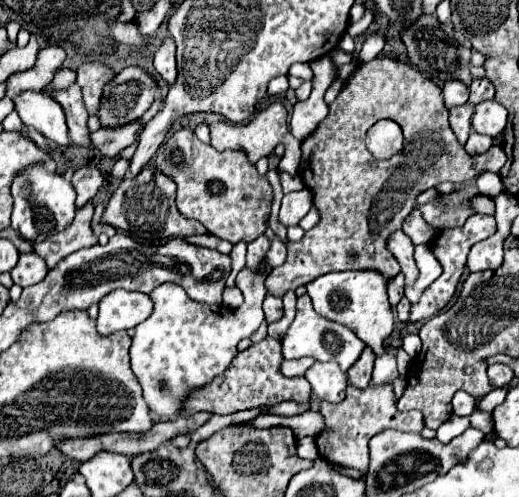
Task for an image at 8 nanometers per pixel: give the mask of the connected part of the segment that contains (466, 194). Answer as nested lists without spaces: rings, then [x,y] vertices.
[[[455,184],[455,191],[450,194],[443,194],[441,203],[425,203],[419,207],[423,219],[437,227],[437,229],[453,229],[461,227],[465,219],[473,213],[467,207],[469,197],[479,195],[476,187],[471,185]]]

